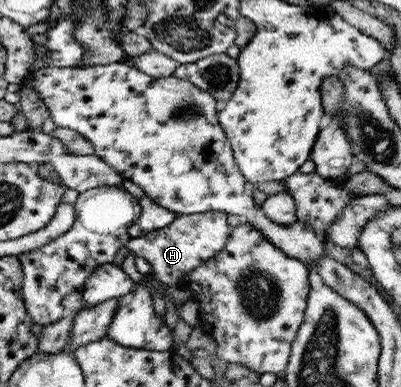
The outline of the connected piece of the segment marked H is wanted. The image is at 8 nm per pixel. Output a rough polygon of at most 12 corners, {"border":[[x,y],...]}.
{"border":[[227,213],[177,214],[126,244],[156,280],[179,280],[221,253]]}

